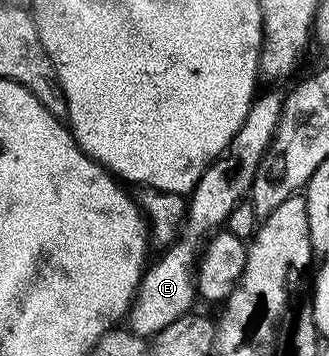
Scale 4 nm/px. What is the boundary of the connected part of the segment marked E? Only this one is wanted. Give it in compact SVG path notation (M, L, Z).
M272 91L262 99L253 100L243 125L224 155L203 171L198 185L189 194L187 212L175 241L165 248L161 254L163 256L153 266L151 264L141 274L140 284L136 286L136 293L126 312L126 327L129 331L148 337L170 325L170 321L178 316L193 310L192 298L195 300L198 295L194 266L207 237L225 224L232 210L249 194L256 169L277 130L284 98L282 93Z

